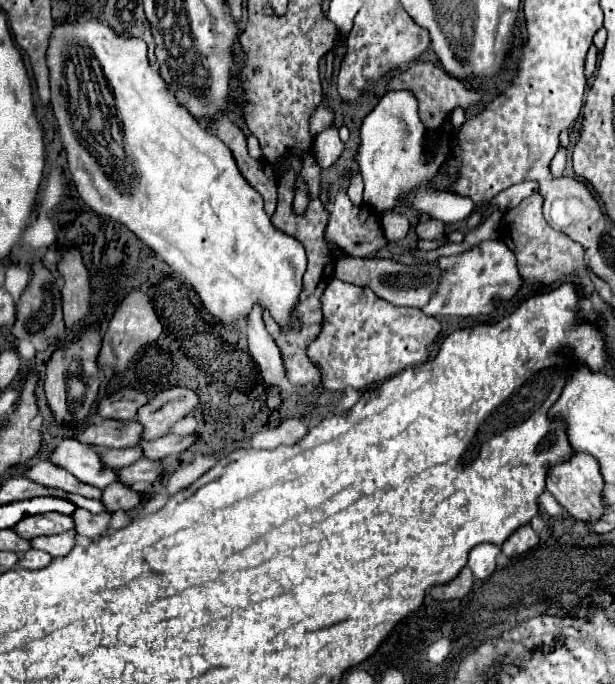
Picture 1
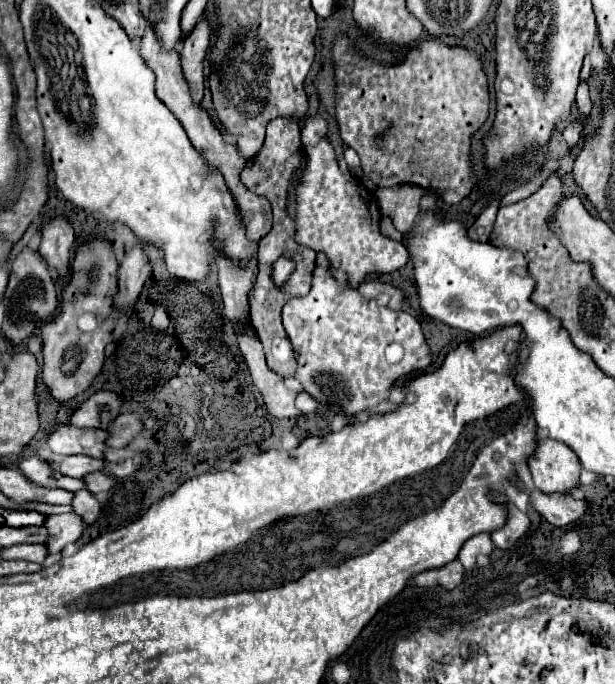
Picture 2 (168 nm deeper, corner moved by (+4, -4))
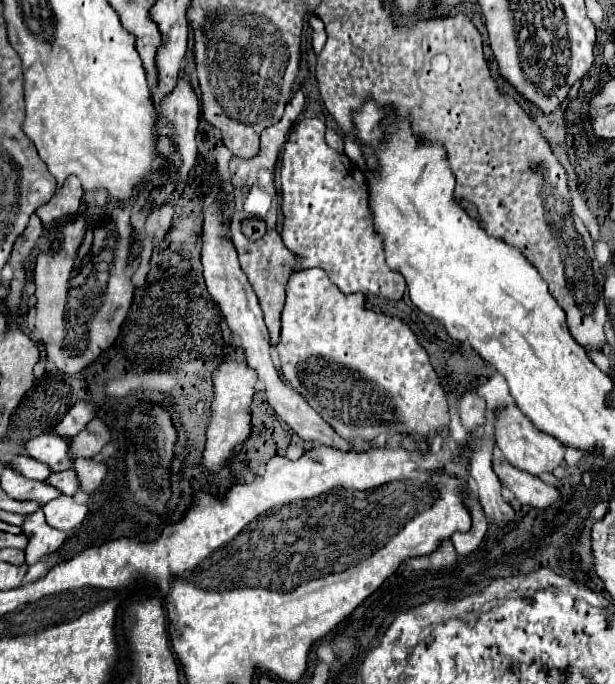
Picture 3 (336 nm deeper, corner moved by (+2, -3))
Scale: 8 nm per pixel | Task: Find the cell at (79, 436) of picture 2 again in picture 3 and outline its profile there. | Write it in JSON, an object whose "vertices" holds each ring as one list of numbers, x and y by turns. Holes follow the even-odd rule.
{"vertices":[[54,431,42,433,40,437,32,437,24,443,24,455,42,461,50,467,50,471,62,471,70,469,72,463,68,461,68,447,70,443,62,437,58,437]]}

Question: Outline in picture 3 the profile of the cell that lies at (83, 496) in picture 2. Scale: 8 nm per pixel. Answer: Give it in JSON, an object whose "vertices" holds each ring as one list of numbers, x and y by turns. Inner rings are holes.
{"vertices":[[60,495,58,499,50,501,42,511,44,511,50,527,60,529,60,531,70,531,84,521,88,507,82,503,76,503,72,497]]}

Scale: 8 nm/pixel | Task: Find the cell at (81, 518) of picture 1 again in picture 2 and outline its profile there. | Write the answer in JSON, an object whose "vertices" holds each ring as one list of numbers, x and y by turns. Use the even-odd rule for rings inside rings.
{"vertices":[[72,512,70,514,48,516,44,526,48,528,48,534,50,534,50,538,48,538,48,550,50,550,50,554,56,554,66,544,76,542,82,536,84,528,86,528,86,524,82,524,80,518,76,518,76,514,72,514]]}

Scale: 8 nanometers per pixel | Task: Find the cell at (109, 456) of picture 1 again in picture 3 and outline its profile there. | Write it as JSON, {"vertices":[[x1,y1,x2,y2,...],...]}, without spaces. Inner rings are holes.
{"vertices":[[26,455,14,457,8,463,8,467,14,469,14,471,18,471,18,473,24,473,24,477,30,477,34,481,44,481,50,475,50,469,44,463,32,459,32,457,26,457]]}

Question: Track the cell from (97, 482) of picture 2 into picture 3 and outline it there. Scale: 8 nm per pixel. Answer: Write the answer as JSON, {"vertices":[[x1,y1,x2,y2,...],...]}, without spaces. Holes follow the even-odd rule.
{"vertices":[[66,469,66,471,60,471,60,473,52,473,46,479,46,485,52,485,62,495,76,495,78,493,78,477,76,477,76,471,74,469]]}

